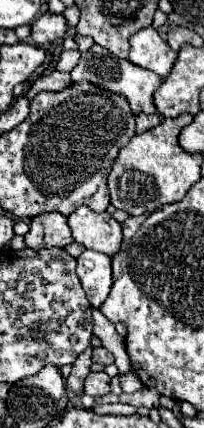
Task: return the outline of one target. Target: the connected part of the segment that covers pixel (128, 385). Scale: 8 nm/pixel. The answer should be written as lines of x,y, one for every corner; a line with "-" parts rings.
133,371
121,375
119,379
121,379
121,389
123,389
123,393
135,393
135,391
139,391
139,389
143,387
143,383
139,381
139,377
137,377

